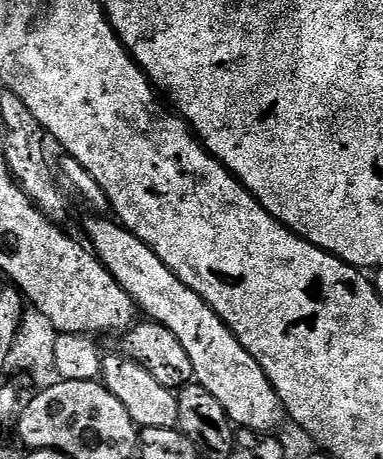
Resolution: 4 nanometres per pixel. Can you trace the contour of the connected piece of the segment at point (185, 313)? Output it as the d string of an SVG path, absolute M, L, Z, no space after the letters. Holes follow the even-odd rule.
M90 217L86 223L89 246L108 273L116 277L120 289L132 297L134 306L149 322L164 325L168 333L176 333L180 345L192 361L196 383L216 397L235 428L247 431L269 432L283 414L276 389L268 381L264 369L256 365L256 357L236 341L230 326L217 315L144 241L127 231L110 217ZM111 219L111 220L110 220Z

